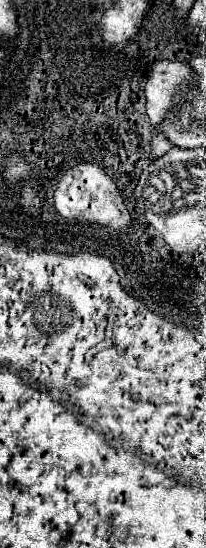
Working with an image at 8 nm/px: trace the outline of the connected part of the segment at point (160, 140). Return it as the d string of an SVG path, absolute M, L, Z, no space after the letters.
M156 133L154 139L152 139L152 157L154 157L154 159L156 159L156 157L162 157L162 155L168 153L172 147L174 147L174 145L172 145L162 133Z

